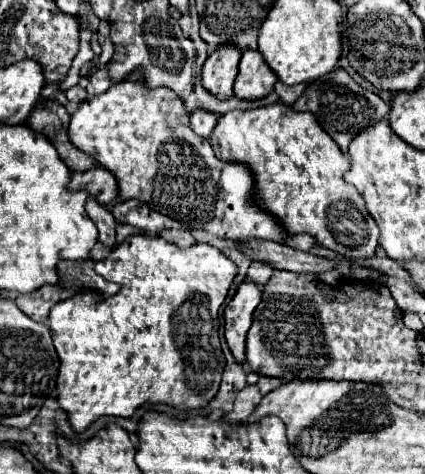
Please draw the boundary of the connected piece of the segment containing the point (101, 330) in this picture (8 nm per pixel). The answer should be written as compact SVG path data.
M135 234L129 236L123 244L119 244L117 248L113 248L109 252L109 256L101 262L95 264L95 270L109 282L117 282L121 284L121 290L111 296L111 298L103 298L99 300L99 296L95 292L83 292L83 294L75 294L75 298L63 300L59 304L55 304L51 308L49 314L49 330L51 330L51 338L55 344L55 350L59 354L59 374L57 374L57 402L59 406L67 412L69 422L73 432L81 434L83 430L87 430L89 424L93 424L99 416L121 416L121 418L131 418L135 414L137 408L141 408L143 404L169 404L173 408L179 410L199 410L205 408L217 394L219 384L221 384L221 374L225 368L225 358L221 352L221 344L219 344L219 308L227 298L229 286L233 282L233 278L237 276L237 266L235 262L231 262L221 250L217 250L215 246L209 244L195 244L187 250L169 244L167 240L159 238L159 236L143 236L143 234Z

